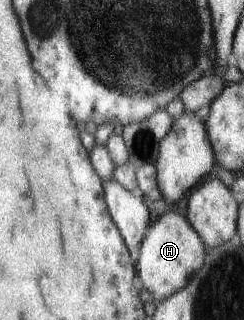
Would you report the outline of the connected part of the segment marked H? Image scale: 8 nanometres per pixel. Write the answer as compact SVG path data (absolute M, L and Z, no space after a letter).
M165 213L153 225L147 226L139 247L136 273L139 285L145 287L157 302L169 299L181 291L189 279L203 267L207 248L186 218L178 213Z

